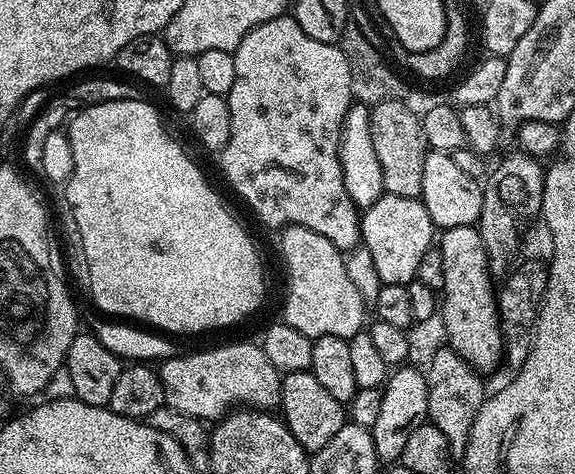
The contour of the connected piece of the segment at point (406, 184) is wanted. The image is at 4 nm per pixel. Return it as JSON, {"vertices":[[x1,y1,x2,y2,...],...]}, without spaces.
{"vertices":[[406,100,383,101,369,112,371,117,371,145,379,157,379,169,383,169,383,185,386,195,421,198,423,189,423,161,430,150,427,137,423,137,421,115,408,107]]}

